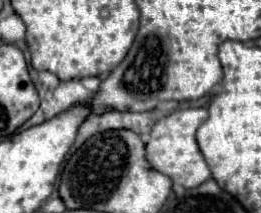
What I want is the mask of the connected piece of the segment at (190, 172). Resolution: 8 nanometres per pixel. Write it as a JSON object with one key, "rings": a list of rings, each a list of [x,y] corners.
{"rings":[[[187,108],[187,110],[177,110],[165,118],[161,118],[153,130],[151,138],[147,142],[147,160],[153,168],[169,176],[173,182],[185,186],[185,188],[197,188],[205,180],[211,178],[211,170],[197,146],[195,132],[197,128],[207,120],[207,110],[205,108]]]}

